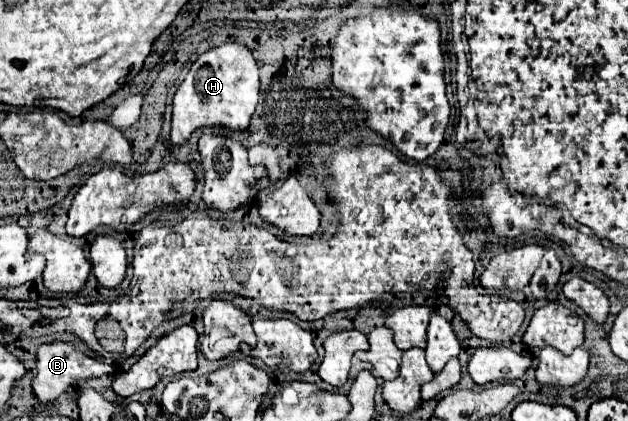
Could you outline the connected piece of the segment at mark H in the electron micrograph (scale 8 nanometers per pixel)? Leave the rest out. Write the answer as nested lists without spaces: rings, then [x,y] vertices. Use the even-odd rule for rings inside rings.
[[[225,41],[197,57],[185,81],[173,97],[171,143],[179,145],[203,125],[227,125],[231,129],[247,129],[259,95],[259,71],[251,49],[243,43]]]

